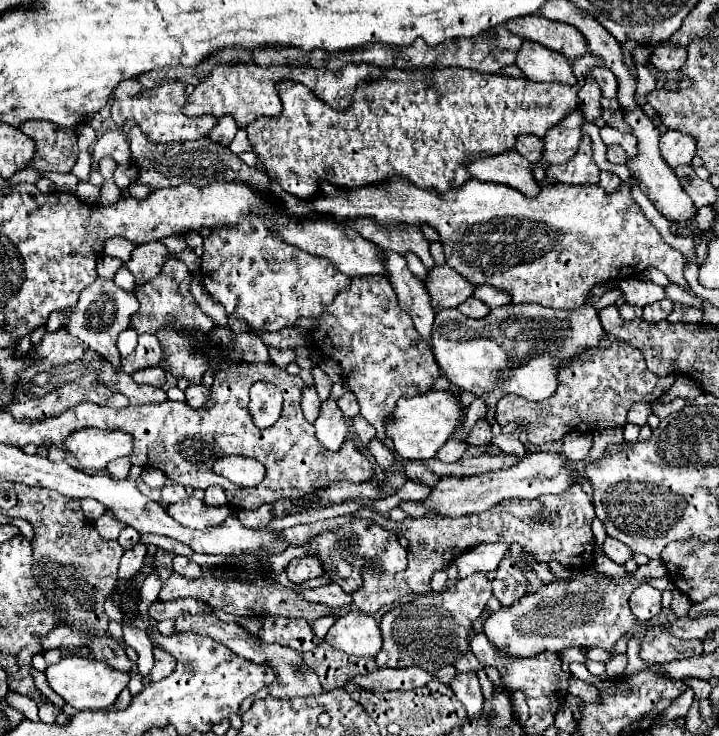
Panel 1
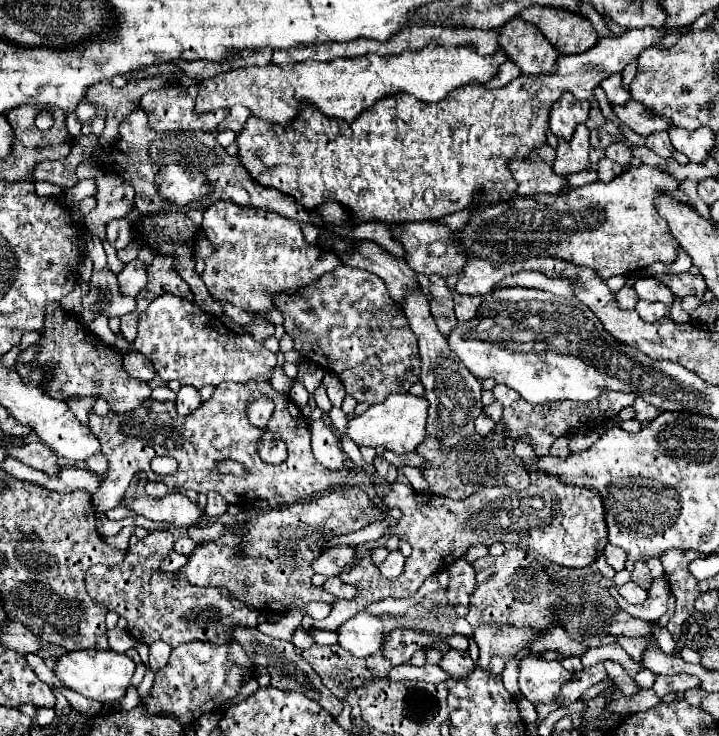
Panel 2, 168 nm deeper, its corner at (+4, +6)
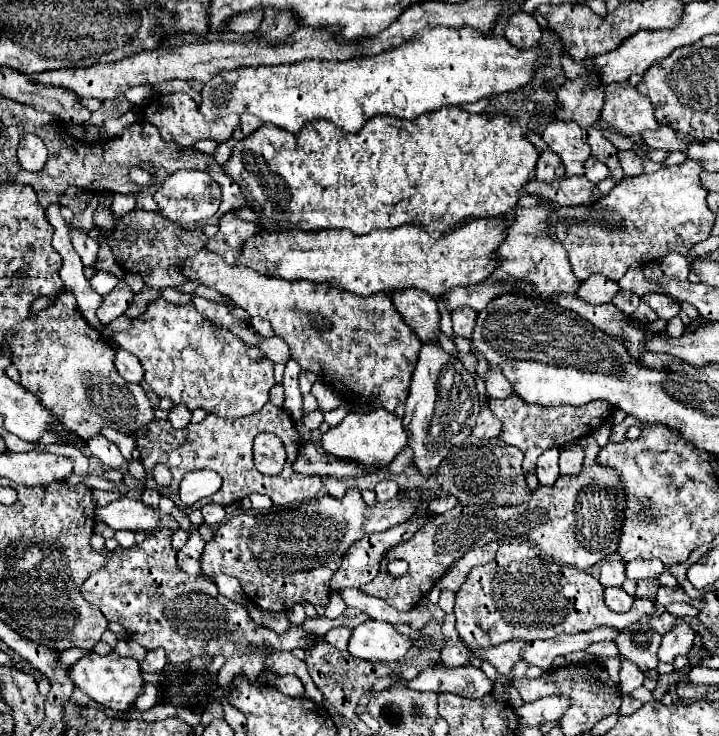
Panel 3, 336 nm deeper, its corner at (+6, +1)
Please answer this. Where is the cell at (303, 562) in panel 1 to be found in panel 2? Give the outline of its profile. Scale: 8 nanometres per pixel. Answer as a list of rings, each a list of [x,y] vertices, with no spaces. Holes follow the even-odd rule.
[[[348,545],[330,547],[318,559],[314,559],[314,573],[322,573],[326,577],[336,577],[342,573],[344,565],[352,565],[356,559],[356,549]]]

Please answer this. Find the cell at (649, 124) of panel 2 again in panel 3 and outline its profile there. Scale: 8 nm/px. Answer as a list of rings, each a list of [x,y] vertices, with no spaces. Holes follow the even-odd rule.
[[[660,124],[658,130],[648,130],[642,134],[646,146],[650,148],[660,148],[666,152],[688,152],[688,144],[692,142],[690,136],[682,136],[678,132],[674,132],[668,124]]]

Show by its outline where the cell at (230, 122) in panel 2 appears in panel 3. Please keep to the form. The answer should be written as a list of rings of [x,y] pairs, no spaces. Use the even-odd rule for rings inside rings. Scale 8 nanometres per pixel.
[[[242,114],[240,116],[240,128],[234,132],[234,140],[242,140],[246,136],[250,136],[252,132],[256,132],[264,122],[258,120],[256,116],[250,116],[250,114]]]

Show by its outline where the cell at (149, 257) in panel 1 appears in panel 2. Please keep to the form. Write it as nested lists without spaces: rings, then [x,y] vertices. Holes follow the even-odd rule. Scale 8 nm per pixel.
[[[140,259],[126,263],[124,271],[118,275],[120,291],[130,297],[136,297],[146,287],[146,281],[148,281],[148,267]]]

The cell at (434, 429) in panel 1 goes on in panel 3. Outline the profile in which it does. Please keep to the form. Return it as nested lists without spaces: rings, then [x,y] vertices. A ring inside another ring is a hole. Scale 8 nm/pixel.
[[[384,408],[370,414],[348,412],[340,424],[336,424],[334,428],[330,428],[326,434],[320,436],[322,450],[328,456],[334,456],[338,460],[352,460],[370,472],[376,468],[386,468],[392,462],[392,458],[406,446],[406,442],[408,434],[402,426],[402,418],[386,412]]]

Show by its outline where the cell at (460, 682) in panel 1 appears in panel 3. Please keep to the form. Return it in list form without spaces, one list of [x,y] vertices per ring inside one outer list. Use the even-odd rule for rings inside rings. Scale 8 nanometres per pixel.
[[[446,614],[444,622],[442,622],[442,652],[440,658],[444,660],[444,664],[448,664],[450,668],[454,666],[464,666],[470,658],[470,650],[464,646],[464,642],[460,640],[456,628],[454,628],[454,616]]]

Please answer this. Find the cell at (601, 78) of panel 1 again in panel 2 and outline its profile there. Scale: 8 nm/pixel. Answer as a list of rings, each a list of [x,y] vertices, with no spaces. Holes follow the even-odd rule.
[[[614,73],[614,75],[610,75],[608,79],[604,79],[604,81],[600,83],[600,87],[604,89],[604,93],[606,93],[606,97],[608,97],[608,101],[610,101],[612,105],[624,105],[626,101],[630,101],[628,89],[622,87],[622,77],[620,77],[620,73]]]

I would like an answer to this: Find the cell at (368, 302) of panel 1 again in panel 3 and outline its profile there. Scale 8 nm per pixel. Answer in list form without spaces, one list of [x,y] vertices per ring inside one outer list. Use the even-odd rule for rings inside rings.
[[[206,248],[192,258],[182,260],[176,268],[178,272],[184,272],[188,280],[228,296],[250,316],[268,320],[274,334],[286,340],[290,356],[298,360],[300,368],[326,380],[358,410],[366,408],[368,402],[376,408],[394,412],[398,404],[406,402],[422,342],[412,328],[404,324],[404,318],[394,308],[388,294],[364,298],[352,296],[352,292],[342,292],[328,284],[268,278],[250,268],[230,266]]]

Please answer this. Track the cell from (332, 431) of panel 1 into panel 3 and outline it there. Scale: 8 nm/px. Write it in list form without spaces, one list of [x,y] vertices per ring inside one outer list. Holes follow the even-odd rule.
[[[326,478],[326,480],[324,480],[324,488],[326,488],[328,496],[332,496],[332,498],[346,496],[346,492],[350,490],[350,486],[348,486],[346,482],[342,482],[340,478]]]

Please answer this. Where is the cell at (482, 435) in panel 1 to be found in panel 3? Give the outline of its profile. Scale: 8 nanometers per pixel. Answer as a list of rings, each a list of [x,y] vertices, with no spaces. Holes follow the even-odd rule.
[[[482,408],[480,414],[478,414],[478,420],[476,420],[476,426],[474,426],[472,434],[478,436],[478,438],[490,440],[490,438],[500,436],[500,432],[502,432],[500,420],[496,420],[496,416],[492,416],[492,412],[488,408]]]

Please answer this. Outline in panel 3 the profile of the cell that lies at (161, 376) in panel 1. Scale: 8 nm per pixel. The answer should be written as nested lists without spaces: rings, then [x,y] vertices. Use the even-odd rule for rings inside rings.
[[[116,350],[114,366],[116,366],[118,374],[120,374],[126,382],[142,382],[142,366],[140,366],[140,362],[138,362],[130,352]]]

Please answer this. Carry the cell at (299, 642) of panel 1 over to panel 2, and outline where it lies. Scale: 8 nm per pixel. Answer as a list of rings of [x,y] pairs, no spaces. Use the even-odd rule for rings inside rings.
[[[308,629],[308,635],[314,637],[316,643],[322,643],[322,645],[334,645],[338,643],[336,641],[336,633],[334,631],[320,631],[320,629]]]

